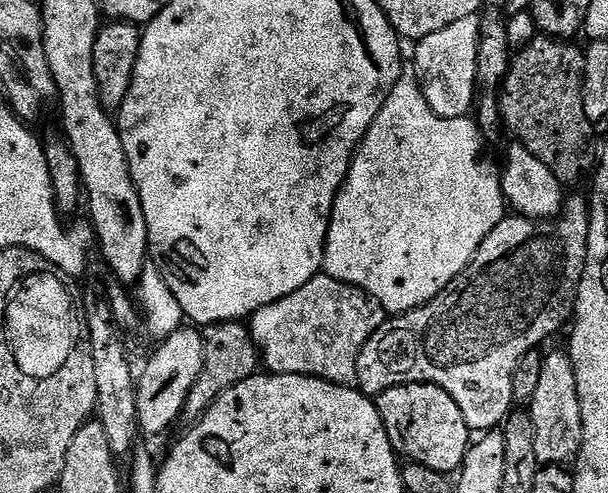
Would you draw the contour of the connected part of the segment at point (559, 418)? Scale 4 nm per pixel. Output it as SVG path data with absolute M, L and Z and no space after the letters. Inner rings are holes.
M564 351L548 353L545 356L543 372L539 374L539 387L535 389L535 398L532 404L528 405L527 411L533 417L533 425L535 426L535 454L538 465L560 464L565 466L576 461L583 442L583 418L579 406L579 390L575 382L575 370Z

